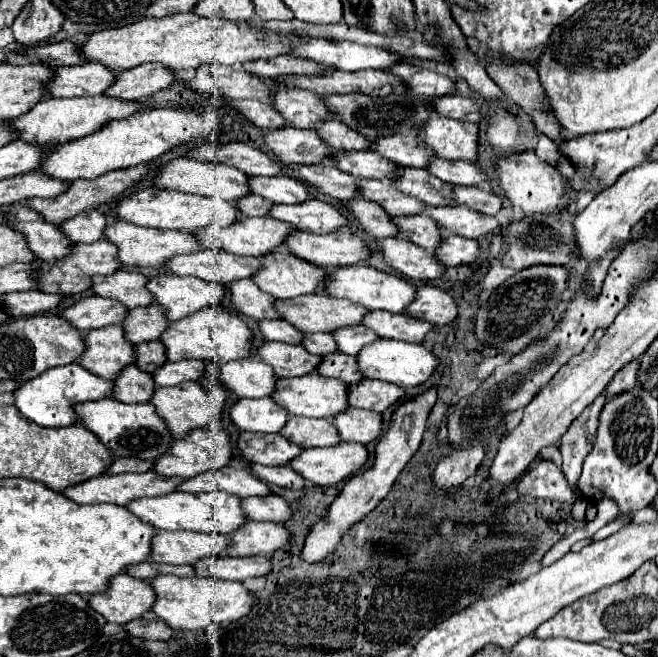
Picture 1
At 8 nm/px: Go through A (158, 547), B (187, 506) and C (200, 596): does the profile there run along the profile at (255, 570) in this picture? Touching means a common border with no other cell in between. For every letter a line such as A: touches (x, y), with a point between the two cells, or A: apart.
A: touches (209, 557)
B: apart
C: touches (217, 578)

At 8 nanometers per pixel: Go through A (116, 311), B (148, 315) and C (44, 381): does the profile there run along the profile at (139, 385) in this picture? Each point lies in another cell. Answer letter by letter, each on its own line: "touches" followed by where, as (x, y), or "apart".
A: apart
B: apart
C: touches (112, 389)

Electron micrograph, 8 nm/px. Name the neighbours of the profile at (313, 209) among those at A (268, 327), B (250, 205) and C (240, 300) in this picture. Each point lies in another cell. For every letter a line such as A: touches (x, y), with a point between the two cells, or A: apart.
A: apart
B: touches (269, 208)
C: apart

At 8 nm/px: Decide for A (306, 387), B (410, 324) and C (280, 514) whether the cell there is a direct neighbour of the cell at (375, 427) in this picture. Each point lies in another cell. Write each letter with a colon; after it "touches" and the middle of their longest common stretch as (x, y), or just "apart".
A: touches (340, 413)
B: apart
C: apart

